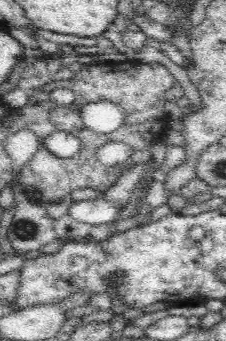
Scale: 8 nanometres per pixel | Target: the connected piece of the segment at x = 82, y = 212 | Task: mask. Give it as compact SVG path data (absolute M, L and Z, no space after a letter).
M102 196L94 199L72 201L67 215L74 220L88 223L90 226L110 224L120 212L118 206L105 200Z

